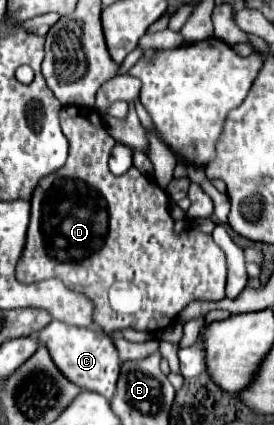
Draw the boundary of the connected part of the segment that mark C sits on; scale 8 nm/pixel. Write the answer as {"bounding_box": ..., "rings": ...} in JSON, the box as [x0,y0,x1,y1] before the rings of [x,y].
{"bounding_box":[38,321,120,399],"rings":[[[52,321],[38,333],[38,341],[46,345],[54,365],[58,365],[60,373],[68,381],[72,381],[84,391],[94,391],[104,395],[106,399],[112,399],[116,391],[116,377],[120,373],[120,359],[110,335],[102,331],[92,331],[92,329],[72,327],[60,321]]]}

